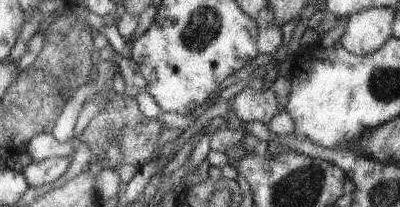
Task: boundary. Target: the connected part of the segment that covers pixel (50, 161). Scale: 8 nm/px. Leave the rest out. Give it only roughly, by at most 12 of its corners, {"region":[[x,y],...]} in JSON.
{"region":[[35,156],[22,172],[29,186],[51,184],[69,156]]}

